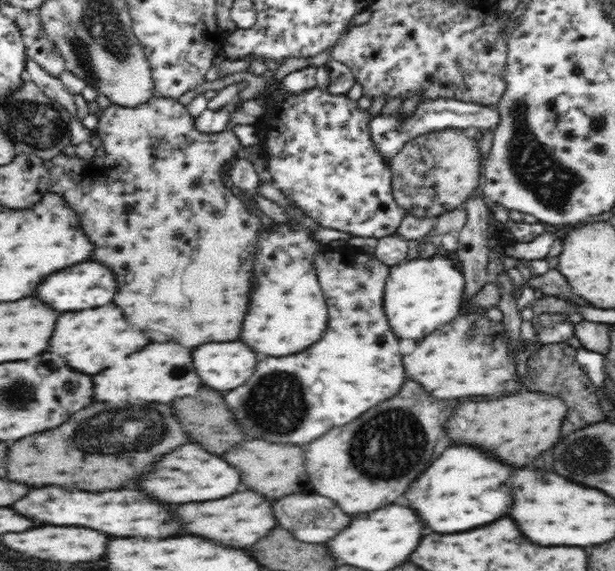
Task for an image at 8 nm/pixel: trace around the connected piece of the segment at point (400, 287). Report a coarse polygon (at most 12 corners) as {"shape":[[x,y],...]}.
{"shape":[[413,255],[390,269],[383,311],[417,341],[462,315],[454,258]]}

